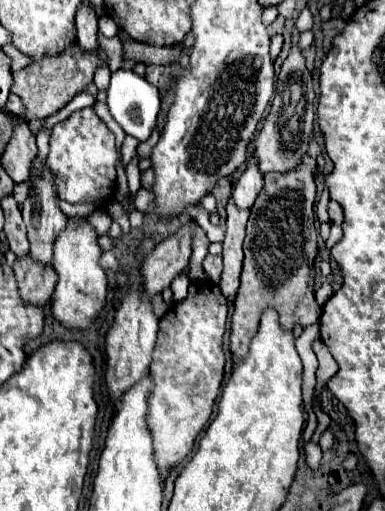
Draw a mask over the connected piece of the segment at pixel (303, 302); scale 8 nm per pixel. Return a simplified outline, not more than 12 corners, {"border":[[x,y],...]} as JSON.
{"border":[[316,160],[264,176],[250,210],[230,350],[260,316],[320,320],[312,290]]}

